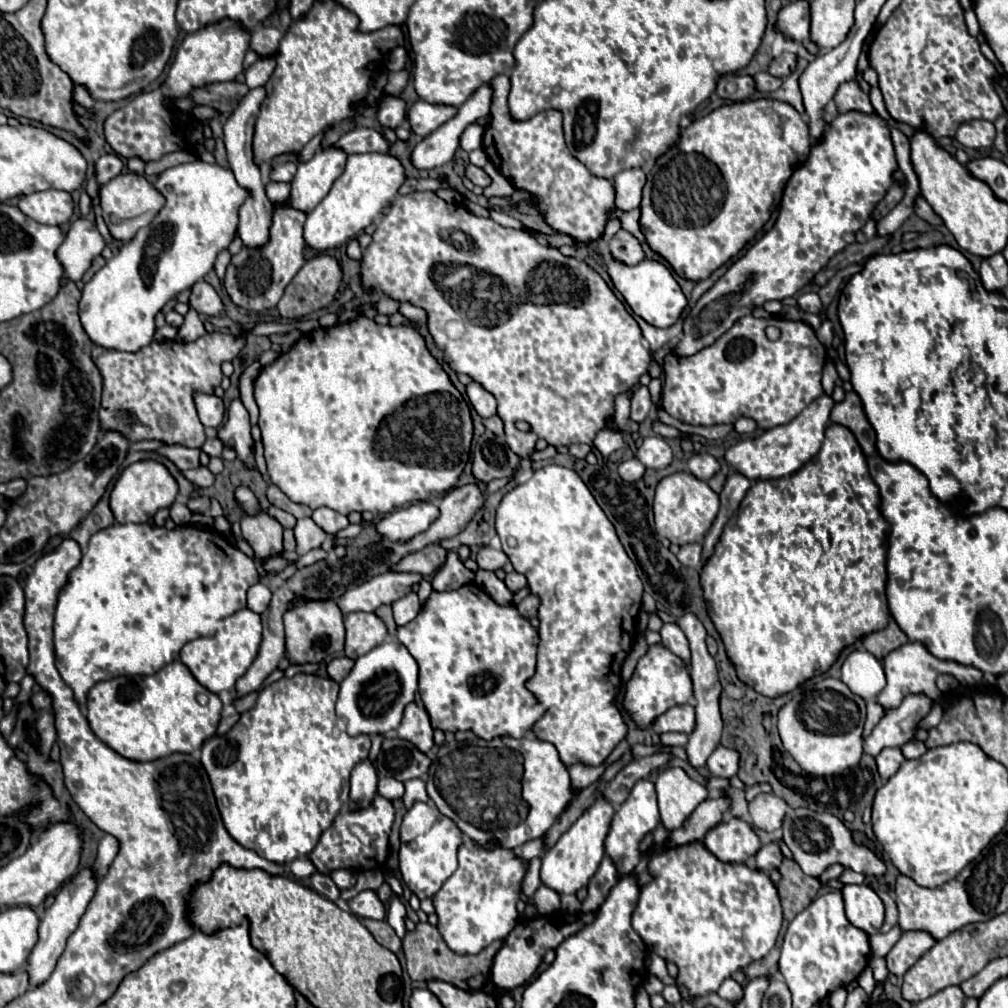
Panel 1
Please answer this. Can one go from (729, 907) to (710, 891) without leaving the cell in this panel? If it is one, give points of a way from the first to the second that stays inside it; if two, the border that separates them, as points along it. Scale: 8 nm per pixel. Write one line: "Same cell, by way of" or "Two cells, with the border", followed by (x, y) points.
Same cell, by way of (725, 885)

